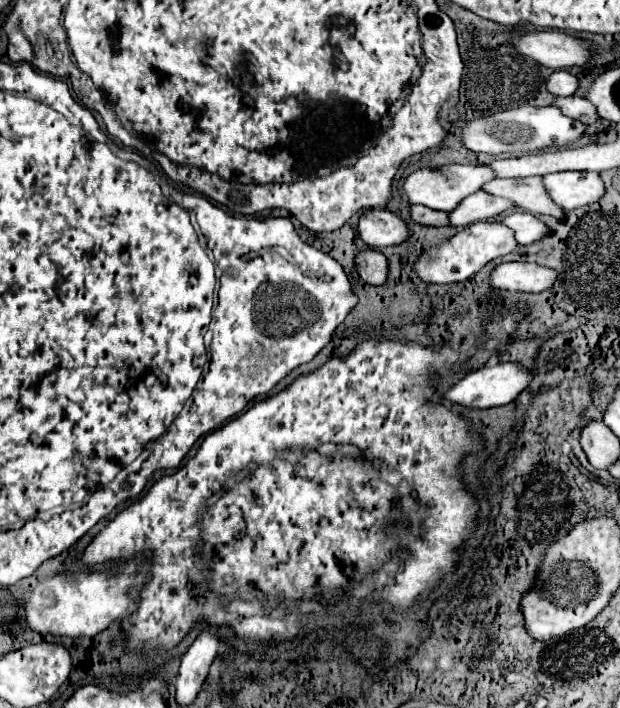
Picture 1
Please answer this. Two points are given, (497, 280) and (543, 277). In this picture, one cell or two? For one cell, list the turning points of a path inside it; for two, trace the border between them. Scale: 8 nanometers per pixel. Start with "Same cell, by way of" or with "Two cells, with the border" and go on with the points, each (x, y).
Same cell, by way of (520, 276)

